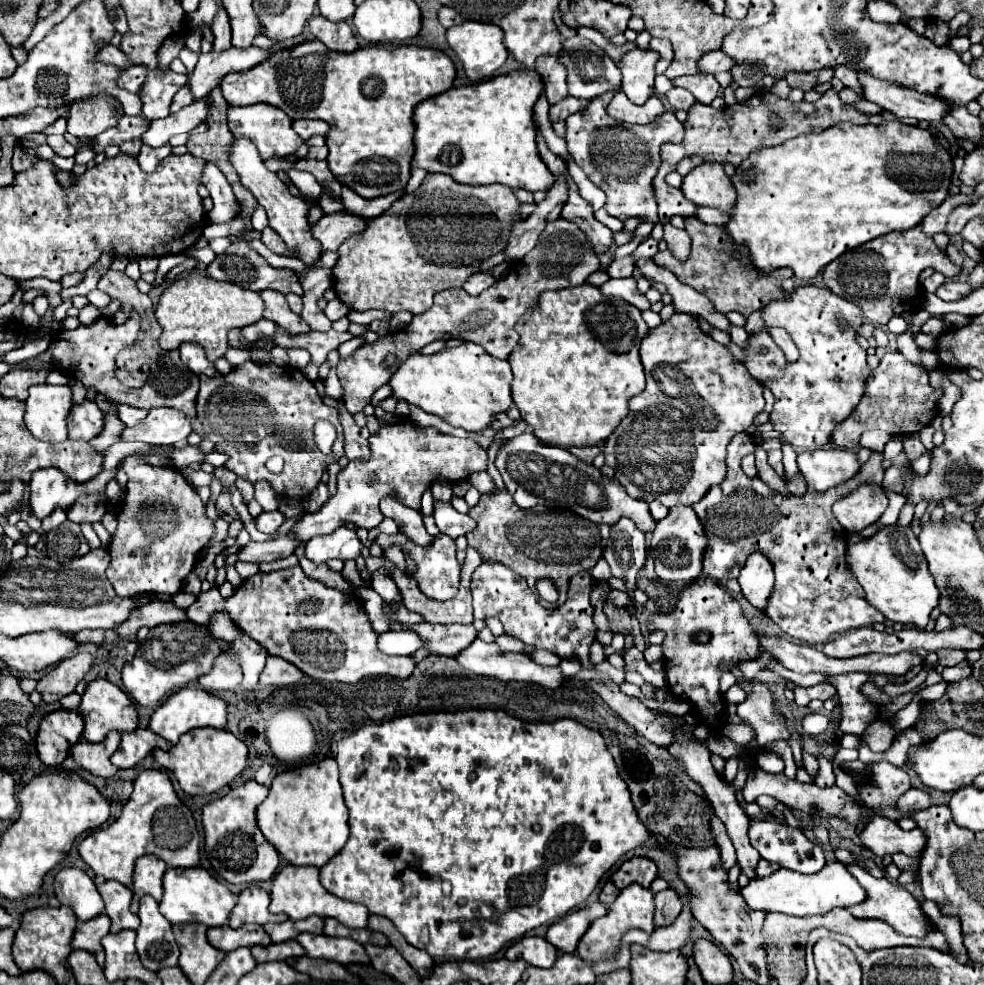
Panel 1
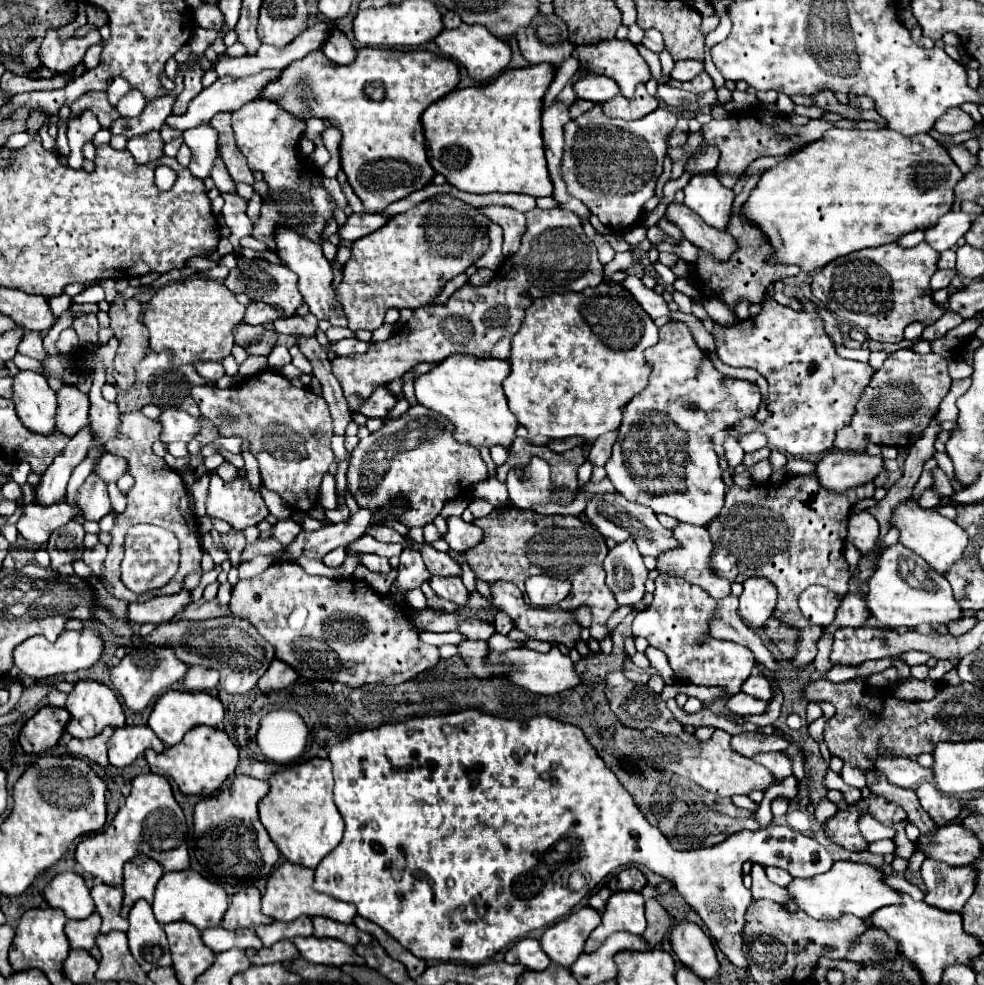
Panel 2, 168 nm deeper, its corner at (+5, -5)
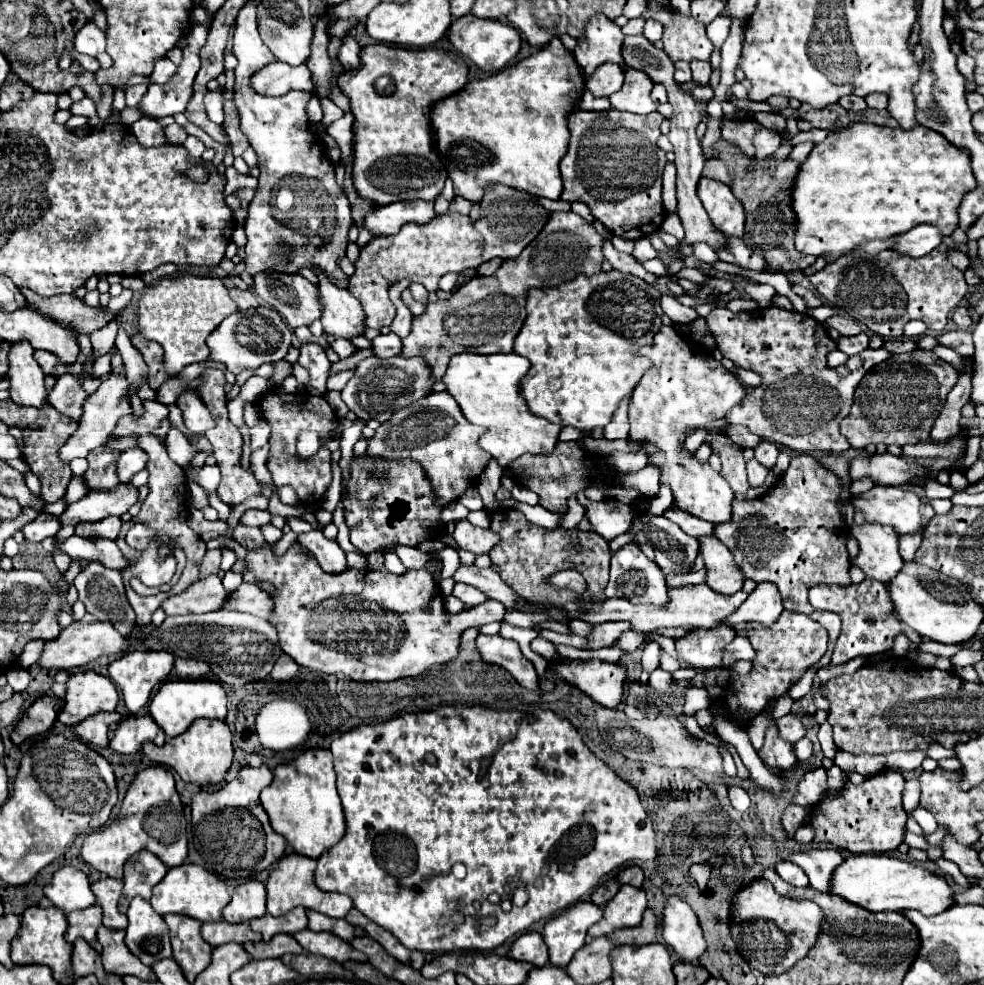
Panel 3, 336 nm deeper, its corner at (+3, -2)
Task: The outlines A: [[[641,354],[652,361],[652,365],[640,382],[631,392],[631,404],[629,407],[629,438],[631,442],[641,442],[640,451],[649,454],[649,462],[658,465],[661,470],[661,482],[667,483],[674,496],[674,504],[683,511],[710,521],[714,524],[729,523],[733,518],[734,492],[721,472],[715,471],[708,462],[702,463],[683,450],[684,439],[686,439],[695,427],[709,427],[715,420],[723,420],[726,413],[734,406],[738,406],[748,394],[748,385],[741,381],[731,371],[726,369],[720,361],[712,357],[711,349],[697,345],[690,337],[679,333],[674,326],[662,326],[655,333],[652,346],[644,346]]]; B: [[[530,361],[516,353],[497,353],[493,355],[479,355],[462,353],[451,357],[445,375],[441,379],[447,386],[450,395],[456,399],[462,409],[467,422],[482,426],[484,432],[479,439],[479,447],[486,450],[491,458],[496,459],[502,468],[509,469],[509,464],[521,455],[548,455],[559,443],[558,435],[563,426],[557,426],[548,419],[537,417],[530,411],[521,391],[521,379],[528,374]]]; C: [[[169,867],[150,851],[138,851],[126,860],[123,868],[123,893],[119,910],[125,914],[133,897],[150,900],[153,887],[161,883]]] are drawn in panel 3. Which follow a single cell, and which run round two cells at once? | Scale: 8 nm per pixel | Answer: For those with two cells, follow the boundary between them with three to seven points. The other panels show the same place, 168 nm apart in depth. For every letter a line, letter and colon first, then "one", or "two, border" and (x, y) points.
A: one
B: one
C: one

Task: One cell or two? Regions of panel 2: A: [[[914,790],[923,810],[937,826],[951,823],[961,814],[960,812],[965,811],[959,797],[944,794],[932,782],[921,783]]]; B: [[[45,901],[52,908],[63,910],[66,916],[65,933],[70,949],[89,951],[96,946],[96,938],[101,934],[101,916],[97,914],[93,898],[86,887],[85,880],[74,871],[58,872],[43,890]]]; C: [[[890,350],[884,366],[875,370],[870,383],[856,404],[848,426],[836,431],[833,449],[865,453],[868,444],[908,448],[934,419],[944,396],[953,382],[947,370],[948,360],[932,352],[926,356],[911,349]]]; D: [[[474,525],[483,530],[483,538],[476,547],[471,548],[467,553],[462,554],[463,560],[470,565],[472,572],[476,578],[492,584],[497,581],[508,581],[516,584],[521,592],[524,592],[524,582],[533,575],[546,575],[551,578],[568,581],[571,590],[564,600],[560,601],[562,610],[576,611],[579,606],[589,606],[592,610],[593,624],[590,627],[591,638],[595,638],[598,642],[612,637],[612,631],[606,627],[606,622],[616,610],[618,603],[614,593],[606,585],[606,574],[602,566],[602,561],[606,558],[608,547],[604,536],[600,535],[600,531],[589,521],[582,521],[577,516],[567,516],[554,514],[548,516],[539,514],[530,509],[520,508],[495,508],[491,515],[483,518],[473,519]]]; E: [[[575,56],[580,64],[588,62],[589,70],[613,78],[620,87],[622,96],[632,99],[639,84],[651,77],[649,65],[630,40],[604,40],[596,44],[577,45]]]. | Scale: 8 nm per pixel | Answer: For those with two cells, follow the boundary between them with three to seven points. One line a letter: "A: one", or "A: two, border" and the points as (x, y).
A: one
B: two, border (96, 913), (92, 913), (82, 919), (67, 919)
C: one
D: one
E: one

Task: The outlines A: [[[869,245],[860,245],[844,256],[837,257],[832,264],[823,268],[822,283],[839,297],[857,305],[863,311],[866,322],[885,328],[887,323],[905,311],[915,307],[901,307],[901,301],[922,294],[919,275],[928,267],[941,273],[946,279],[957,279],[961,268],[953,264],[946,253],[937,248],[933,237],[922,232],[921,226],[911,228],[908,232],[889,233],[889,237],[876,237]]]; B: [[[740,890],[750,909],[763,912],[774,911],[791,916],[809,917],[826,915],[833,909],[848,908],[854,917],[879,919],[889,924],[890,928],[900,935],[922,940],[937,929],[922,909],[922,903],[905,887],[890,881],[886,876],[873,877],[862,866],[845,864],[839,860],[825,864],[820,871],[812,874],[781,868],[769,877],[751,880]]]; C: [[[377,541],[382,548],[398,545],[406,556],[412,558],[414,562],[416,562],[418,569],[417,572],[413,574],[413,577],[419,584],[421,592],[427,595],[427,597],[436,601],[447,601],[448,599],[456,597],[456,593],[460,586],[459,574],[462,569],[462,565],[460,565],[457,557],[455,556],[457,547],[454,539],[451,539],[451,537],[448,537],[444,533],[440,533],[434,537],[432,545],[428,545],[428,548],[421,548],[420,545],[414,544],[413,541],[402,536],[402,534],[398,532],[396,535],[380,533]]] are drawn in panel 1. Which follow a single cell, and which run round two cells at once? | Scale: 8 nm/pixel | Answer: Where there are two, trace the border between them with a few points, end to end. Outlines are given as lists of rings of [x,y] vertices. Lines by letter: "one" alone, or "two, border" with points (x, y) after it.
A: one
B: two, border (848, 864), (848, 871), (867, 894), (862, 902), (853, 904), (848, 908)
C: one

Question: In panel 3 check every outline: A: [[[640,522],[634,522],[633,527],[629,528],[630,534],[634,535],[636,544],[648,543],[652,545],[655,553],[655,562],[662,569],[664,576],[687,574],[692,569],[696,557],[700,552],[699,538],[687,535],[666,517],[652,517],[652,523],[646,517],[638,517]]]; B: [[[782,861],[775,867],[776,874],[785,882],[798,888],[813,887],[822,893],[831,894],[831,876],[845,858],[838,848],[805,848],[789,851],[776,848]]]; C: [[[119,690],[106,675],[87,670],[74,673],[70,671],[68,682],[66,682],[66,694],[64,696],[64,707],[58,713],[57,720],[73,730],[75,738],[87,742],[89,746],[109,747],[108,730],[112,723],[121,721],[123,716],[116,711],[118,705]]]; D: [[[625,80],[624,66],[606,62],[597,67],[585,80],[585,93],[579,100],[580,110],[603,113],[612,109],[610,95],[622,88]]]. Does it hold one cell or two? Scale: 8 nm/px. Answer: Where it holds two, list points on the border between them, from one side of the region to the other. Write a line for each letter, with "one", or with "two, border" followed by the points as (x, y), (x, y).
A: one
B: two, border (783, 860), (793, 861), (803, 871), (810, 885)
C: two, border (115, 710), (101, 710), (91, 714), (71, 728)
D: two, border (585, 90), (595, 96), (609, 97)

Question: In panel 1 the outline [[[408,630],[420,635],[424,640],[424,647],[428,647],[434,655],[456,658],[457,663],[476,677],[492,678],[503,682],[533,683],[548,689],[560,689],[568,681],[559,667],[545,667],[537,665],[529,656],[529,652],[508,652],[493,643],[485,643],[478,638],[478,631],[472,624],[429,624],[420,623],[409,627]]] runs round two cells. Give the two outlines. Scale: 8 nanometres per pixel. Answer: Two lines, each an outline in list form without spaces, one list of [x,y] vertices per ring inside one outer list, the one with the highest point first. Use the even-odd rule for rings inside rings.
[[[420,623],[408,630],[420,635],[424,647],[428,647],[434,655],[456,658],[464,649],[478,638],[478,631],[472,624],[429,624]]]
[[[479,638],[473,641],[473,644],[469,645],[467,649],[464,649],[464,652],[461,652],[460,656],[456,657],[456,661],[465,670],[483,679],[492,678],[503,682],[533,683],[553,690],[560,689],[568,681],[568,677],[563,675],[559,667],[537,665],[529,656],[529,652],[526,653],[523,650],[521,652],[508,652],[502,650],[494,642],[485,643]]]

